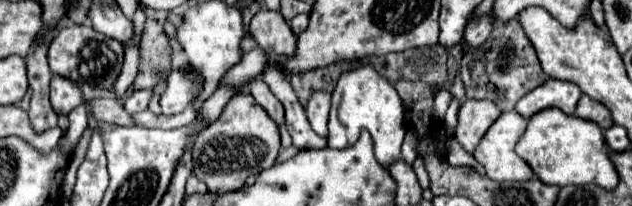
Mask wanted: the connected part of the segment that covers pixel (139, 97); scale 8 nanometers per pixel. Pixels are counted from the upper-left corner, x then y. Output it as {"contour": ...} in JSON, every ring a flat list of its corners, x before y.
{"contour":[[142,89,142,91,134,91,134,95,124,103,126,111,130,113,140,113,140,111,146,111,148,109,148,103,152,99,154,91,152,89]]}

